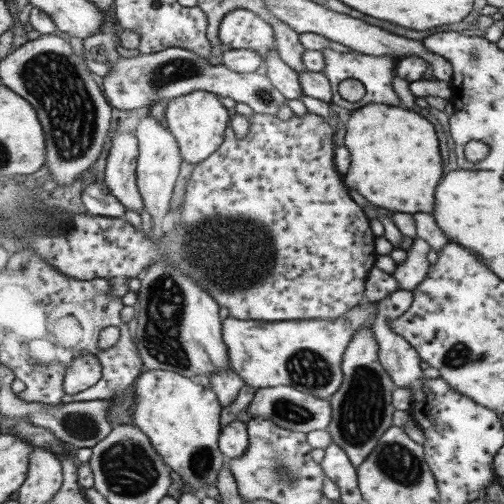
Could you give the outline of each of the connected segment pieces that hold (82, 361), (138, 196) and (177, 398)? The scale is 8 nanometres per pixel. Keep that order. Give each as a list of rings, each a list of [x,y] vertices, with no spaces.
[[[96,354],[78,356],[66,373],[64,389],[77,394],[95,387],[103,378],[103,367]]]
[[[118,126],[114,132],[112,147],[106,162],[106,180],[112,194],[128,210],[138,213],[146,208],[144,197],[138,184],[138,159],[140,140],[133,130]]]
[[[147,370],[137,377],[134,382],[135,402],[134,423],[151,439],[156,451],[163,460],[185,479],[195,490],[204,496],[211,485],[216,485],[221,469],[228,461],[226,454],[220,449],[221,408],[220,397],[210,387],[201,386],[196,379],[182,376],[169,370]]]

